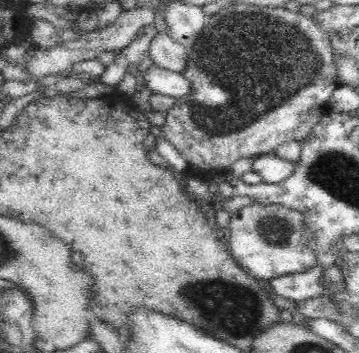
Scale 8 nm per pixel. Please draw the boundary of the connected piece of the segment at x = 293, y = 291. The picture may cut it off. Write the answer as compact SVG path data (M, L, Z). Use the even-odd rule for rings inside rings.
M315 265L305 272L285 274L270 279L267 282L267 287L274 295L299 304L303 300L323 295L324 290L319 282L323 270L321 265Z

